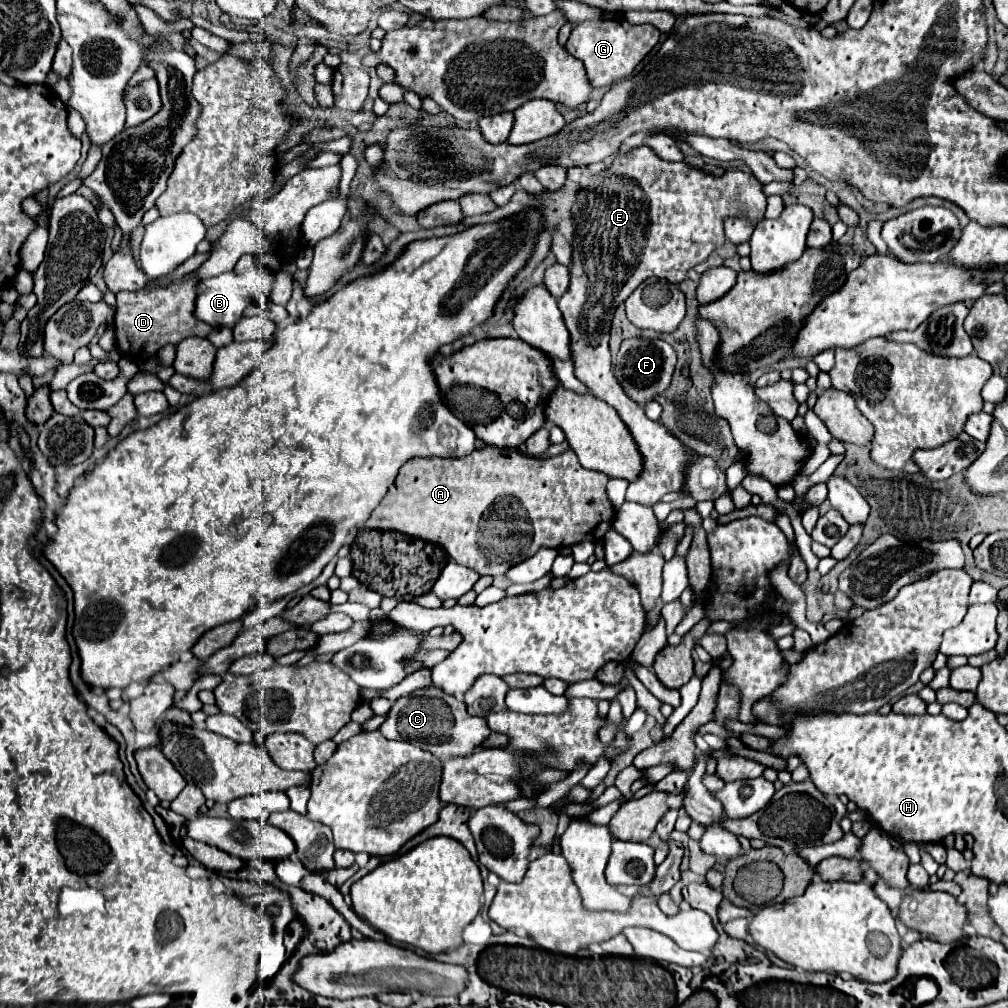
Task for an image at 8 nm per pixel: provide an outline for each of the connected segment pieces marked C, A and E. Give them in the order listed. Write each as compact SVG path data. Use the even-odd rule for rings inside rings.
M426 686L414 690L406 698L398 698L388 712L388 718L380 726L380 732L388 740L408 740L416 742L422 750L428 750L442 762L456 756L468 756L472 750L480 748L480 744L490 736L486 718L470 716L462 700L446 694L436 686Z
M484 446L464 458L414 458L400 468L388 494L368 518L366 528L396 530L430 544L438 544L456 564L468 566L480 576L502 576L512 566L534 556L542 546L560 548L574 546L582 540L602 540L616 514L606 496L606 482L606 474L582 468L576 454L570 450L546 460L526 458L516 448L504 450L496 446ZM524 510L526 526L532 536L524 534Z
M646 144L632 148L628 154L618 156L606 170L590 176L590 180L580 188L576 202L572 206L574 216L574 238L572 238L572 264L570 264L570 286L558 298L558 308L564 316L564 324L570 332L570 356L574 362L574 376L600 400L610 404L626 428L630 430L640 456L644 458L644 470L630 482L626 490L626 500L654 506L668 492L682 492L686 482L686 466L696 458L696 452L674 438L660 422L646 418L644 410L624 392L612 374L608 338L612 316L634 290L646 278L656 276L672 284L686 278L686 272L696 264L704 262L712 250L724 242L722 220L728 216L748 218L750 222L762 220L766 210L766 196L762 194L760 182L746 172L730 170L724 176L714 176L710 172L688 166L686 162L666 162Z

